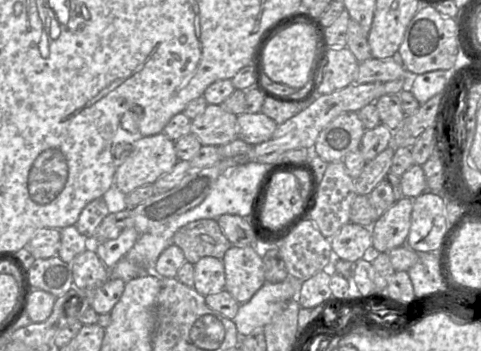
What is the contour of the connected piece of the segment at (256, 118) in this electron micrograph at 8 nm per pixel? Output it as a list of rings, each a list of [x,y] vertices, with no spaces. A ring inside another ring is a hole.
[[[262,112],[242,113],[237,116],[238,137],[250,145],[269,140],[278,124]]]

